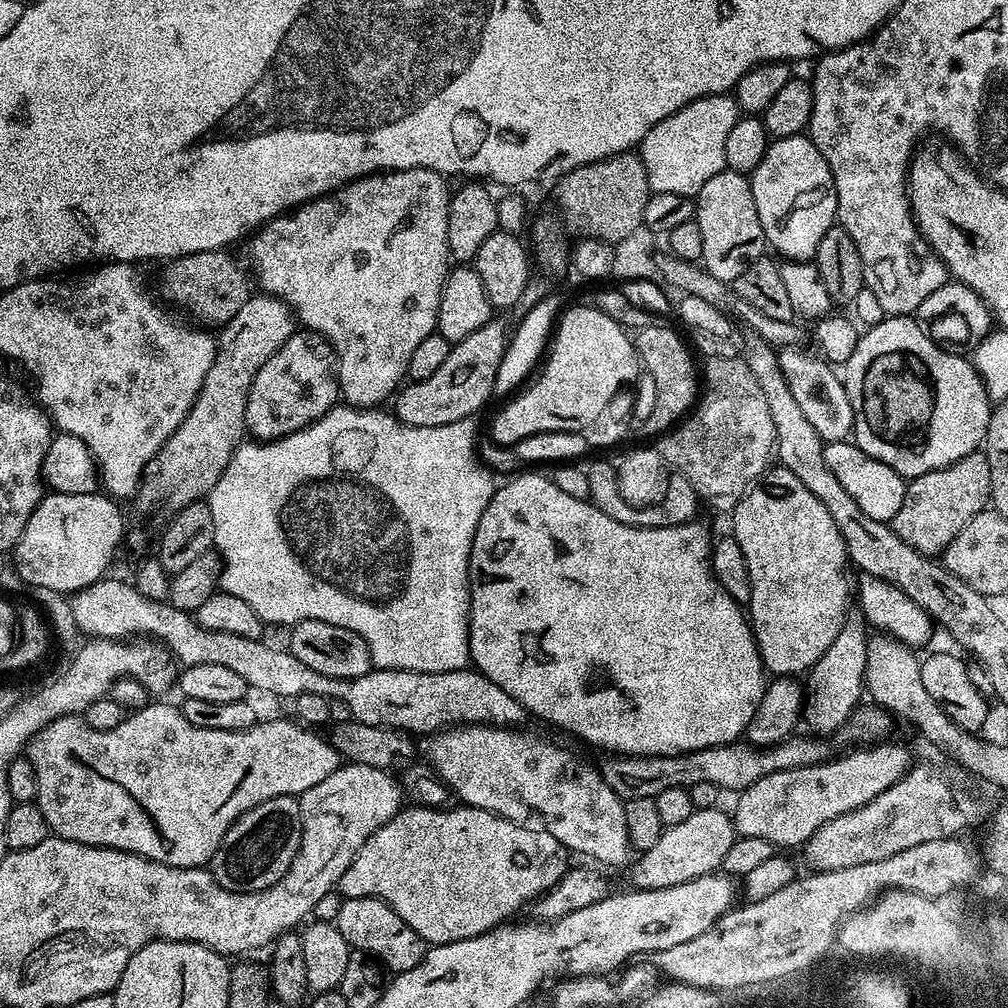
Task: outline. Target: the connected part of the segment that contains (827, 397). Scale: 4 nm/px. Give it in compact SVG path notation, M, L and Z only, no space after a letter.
M784 346L778 352L780 369L790 386L790 394L794 394L802 414L806 414L810 426L818 430L821 440L847 440L853 435L854 410L848 391L844 388L844 381L827 360L816 354L811 356L804 350L800 346Z

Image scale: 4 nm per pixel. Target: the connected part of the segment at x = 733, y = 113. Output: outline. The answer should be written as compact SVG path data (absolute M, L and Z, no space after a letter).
M721 94L703 96L701 100L695 100L686 107L679 108L674 114L670 114L670 118L658 122L658 126L651 128L638 145L638 155L644 163L649 189L662 194L682 194L695 198L702 186L706 186L706 182L714 178L714 174L725 171L726 138L730 135L730 130L734 130L734 122L739 120L741 115L735 99L731 95Z

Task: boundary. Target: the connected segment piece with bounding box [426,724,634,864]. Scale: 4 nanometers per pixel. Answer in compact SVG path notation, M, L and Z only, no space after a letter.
M453 726L429 735L427 763L453 793L461 796L469 808L481 808L498 814L510 822L535 832L548 832L562 842L569 853L581 852L608 864L624 864L634 853L634 837L628 827L628 810L625 801L606 786L599 767L583 764L572 752L531 736L512 726Z

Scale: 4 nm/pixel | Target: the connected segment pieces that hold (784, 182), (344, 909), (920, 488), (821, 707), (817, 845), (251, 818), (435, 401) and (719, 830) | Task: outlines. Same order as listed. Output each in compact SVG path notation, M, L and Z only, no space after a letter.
M807 135L781 136L768 145L762 162L750 173L754 206L758 206L758 222L762 222L764 239L772 244L788 260L811 261L816 254L818 242L837 223L836 187L830 174L830 166L820 151L812 145Z
M378 898L341 899L334 923L342 938L346 938L349 949L375 958L389 973L405 972L422 962L426 942L412 927L402 922L402 918L398 918L391 906Z
M977 450L950 466L911 477L904 490L902 507L899 508L898 514L894 514L890 526L906 546L918 550L923 556L935 557L937 554L943 553L944 548L954 538L958 538L958 530L962 530L962 526L966 526L966 522L970 522L970 518L974 518L979 512L985 511L989 507L991 498L990 462L983 451Z
M849 615L845 619L838 638L830 642L830 650L826 650L822 658L818 658L818 662L806 676L806 699L802 716L806 724L808 720L809 726L813 728L811 731L821 732L816 733L821 737L828 736L831 732L839 733L843 729L861 703L860 692L862 696L866 688L864 667L868 664L870 628L859 615L855 615Z
M909 771L894 786L887 788L878 798L866 802L853 812L842 814L821 826L803 845L802 851L808 860L816 863L821 872L833 872L850 866L862 866L866 862L878 862L882 858L890 858L902 850L910 850L910 846L922 846L922 842L935 840L951 840L961 835L960 831L972 820L976 812L976 804L968 796L960 796L956 800L956 788L944 776L932 772L927 776L924 772Z
M279 796L270 798L258 806L254 806L246 814L242 814L232 823L226 838L221 842L219 850L212 855L210 871L221 886L231 892L261 892L274 882L278 882L290 870L294 858L300 849L304 833L304 815L300 813L300 802L295 796Z
M493 318L465 340L455 341L446 362L442 362L442 367L430 374L430 378L409 383L409 388L401 387L395 393L395 415L415 428L446 426L450 422L475 417L475 412L494 396L495 376L509 337L509 326L507 328L499 318Z
M720 808L697 809L679 826L664 829L658 842L642 853L642 864L632 872L635 889L666 889L715 873L736 841L735 823Z

